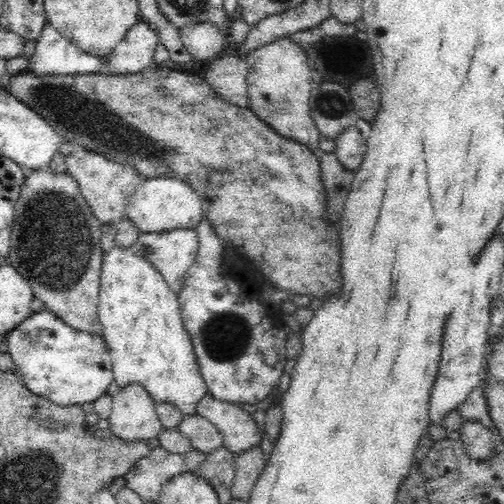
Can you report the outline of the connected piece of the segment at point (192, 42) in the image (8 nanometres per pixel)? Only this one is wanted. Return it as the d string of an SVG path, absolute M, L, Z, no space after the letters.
M196 21L183 26L180 39L188 52L200 61L213 60L221 56L228 45L226 34L212 22Z

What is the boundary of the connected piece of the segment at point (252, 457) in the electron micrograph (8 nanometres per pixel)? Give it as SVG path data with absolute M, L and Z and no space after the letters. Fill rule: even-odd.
M258 445L251 447L235 456L236 471L232 483L232 496L238 499L249 499L254 483L267 464L262 448Z

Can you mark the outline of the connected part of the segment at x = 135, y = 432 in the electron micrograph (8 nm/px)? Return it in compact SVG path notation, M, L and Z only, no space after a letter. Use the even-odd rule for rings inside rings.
M128 384L113 396L109 428L124 441L156 438L165 428L155 406L142 384Z

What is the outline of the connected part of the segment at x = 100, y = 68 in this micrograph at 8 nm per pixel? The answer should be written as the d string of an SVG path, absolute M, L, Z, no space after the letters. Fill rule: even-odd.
M47 18L36 39L36 48L26 71L52 76L107 72L106 57L84 51L62 35Z

